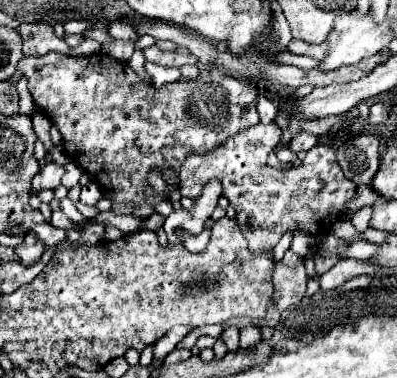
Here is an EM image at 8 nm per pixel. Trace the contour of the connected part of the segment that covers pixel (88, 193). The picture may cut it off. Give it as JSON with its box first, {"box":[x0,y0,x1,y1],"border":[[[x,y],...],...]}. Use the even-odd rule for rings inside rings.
{"box":[79,182,103,206],"border":[[[89,182],[89,184],[85,184],[85,186],[81,188],[81,196],[79,196],[79,200],[81,200],[83,204],[87,204],[87,206],[95,206],[95,204],[99,202],[101,196],[103,196],[101,186],[95,184],[95,182]]]}

